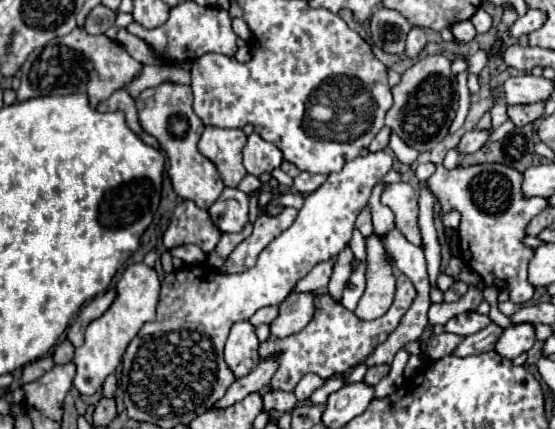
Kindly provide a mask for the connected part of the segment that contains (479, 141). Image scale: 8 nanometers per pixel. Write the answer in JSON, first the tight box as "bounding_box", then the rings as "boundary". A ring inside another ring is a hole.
{"bounding_box":[457,131,489,155],"boundary":[[[469,131],[461,137],[461,141],[457,145],[457,151],[459,151],[459,155],[475,153],[485,145],[487,139],[489,139],[489,131]]]}

